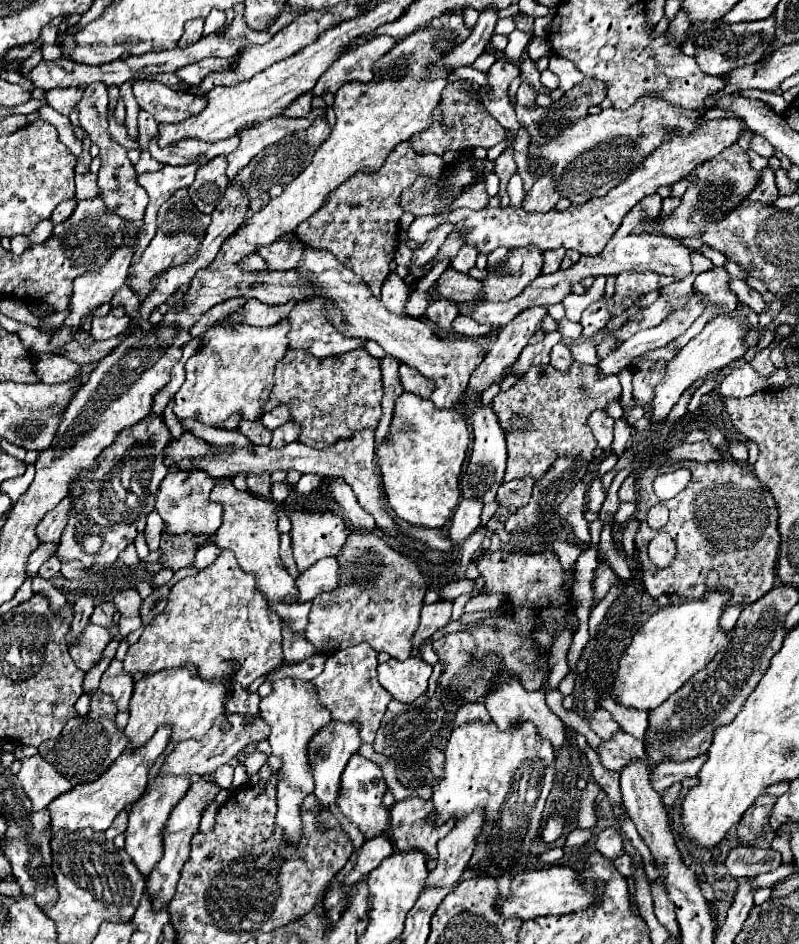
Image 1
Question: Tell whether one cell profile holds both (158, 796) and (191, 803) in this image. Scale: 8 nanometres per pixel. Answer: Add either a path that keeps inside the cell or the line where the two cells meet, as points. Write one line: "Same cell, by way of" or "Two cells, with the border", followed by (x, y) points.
Two cells, with the border (163, 853), (163, 827), (166, 827), (169, 815), (171, 815), (171, 811), (176, 807), (176, 804), (190, 790), (194, 779)

